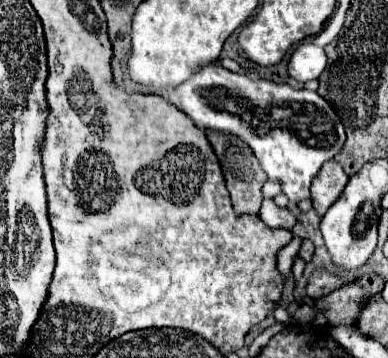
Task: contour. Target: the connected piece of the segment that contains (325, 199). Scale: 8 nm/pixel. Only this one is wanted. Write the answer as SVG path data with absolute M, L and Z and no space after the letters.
M329 160L323 164L319 174L311 182L311 200L313 200L313 208L319 212L319 216L323 216L327 212L327 208L339 198L347 180L349 180L349 176L343 172L339 162Z

